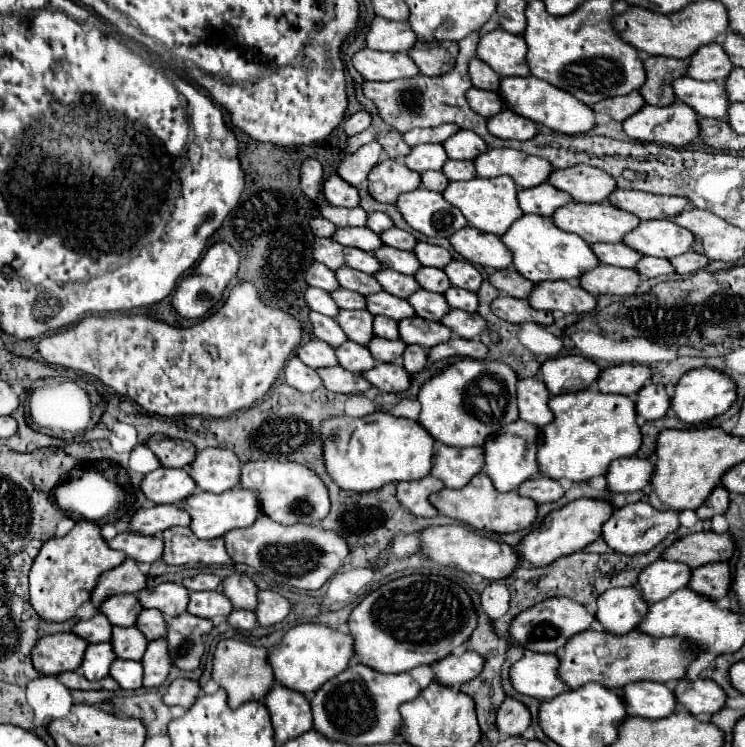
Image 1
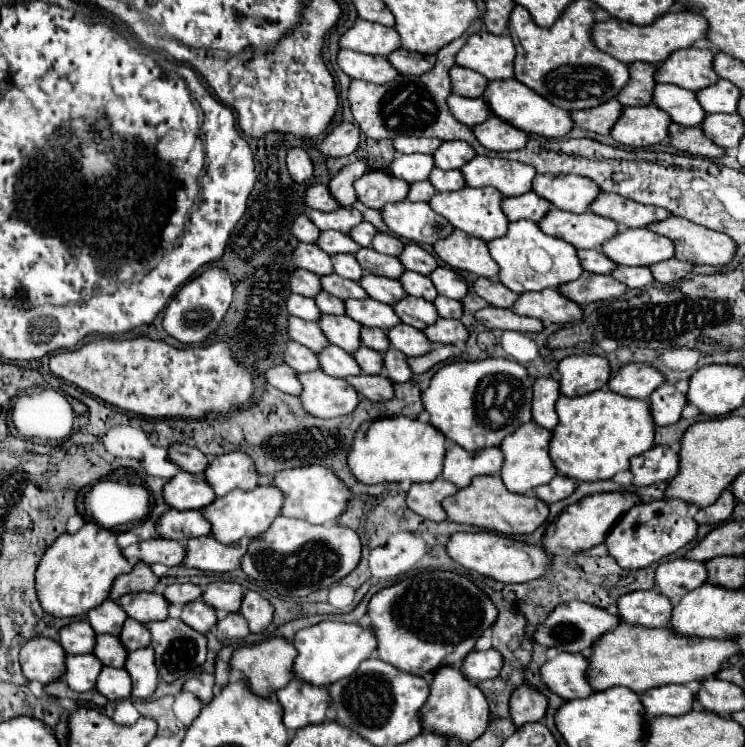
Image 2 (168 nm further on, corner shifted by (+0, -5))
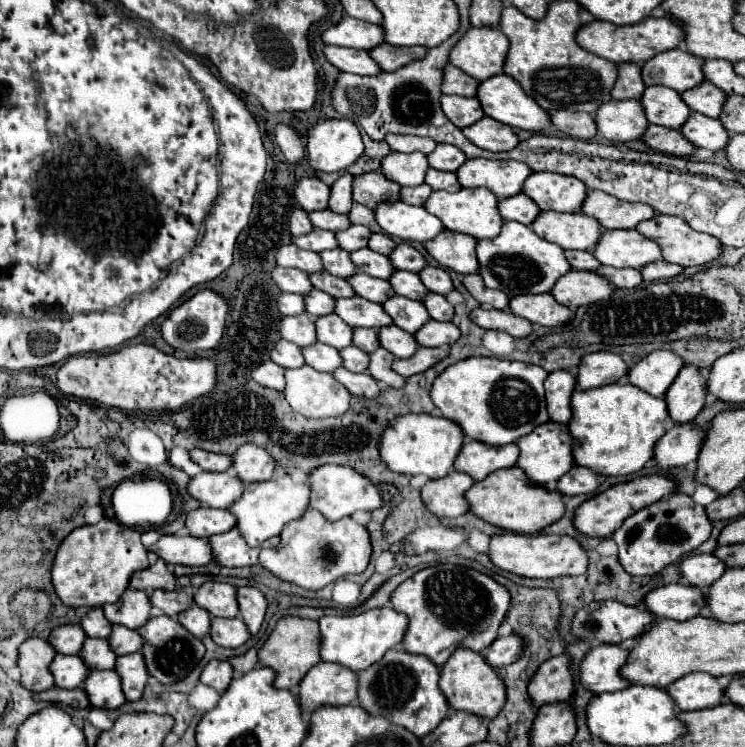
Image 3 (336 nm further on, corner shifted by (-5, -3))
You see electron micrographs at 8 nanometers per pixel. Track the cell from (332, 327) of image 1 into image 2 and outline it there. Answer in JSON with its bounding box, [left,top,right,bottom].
[288,317,328,353]

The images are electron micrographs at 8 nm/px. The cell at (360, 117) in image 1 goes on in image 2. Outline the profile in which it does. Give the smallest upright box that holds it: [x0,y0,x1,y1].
[318,123,360,157]

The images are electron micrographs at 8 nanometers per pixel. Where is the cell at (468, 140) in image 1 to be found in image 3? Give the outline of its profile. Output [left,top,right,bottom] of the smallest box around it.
[429,143,467,171]

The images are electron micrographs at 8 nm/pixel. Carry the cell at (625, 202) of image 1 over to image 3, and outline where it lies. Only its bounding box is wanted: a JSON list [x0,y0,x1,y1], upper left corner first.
[581,191,657,229]

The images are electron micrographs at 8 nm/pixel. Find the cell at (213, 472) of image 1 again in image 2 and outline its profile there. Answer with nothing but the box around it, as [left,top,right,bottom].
[204,451,258,497]

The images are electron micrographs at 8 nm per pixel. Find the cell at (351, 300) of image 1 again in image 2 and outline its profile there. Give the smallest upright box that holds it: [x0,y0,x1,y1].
[314,291,344,315]

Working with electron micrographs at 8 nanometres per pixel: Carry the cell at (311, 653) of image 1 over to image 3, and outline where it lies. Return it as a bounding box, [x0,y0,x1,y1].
[319,607,407,671]

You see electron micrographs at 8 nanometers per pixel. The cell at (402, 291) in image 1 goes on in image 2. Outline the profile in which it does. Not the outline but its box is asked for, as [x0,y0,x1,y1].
[358,275,406,305]

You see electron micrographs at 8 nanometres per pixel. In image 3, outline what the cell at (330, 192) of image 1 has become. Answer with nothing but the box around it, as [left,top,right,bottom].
[295,177,329,213]

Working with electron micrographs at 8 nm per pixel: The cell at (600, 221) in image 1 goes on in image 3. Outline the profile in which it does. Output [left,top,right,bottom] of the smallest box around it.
[531,211,603,251]

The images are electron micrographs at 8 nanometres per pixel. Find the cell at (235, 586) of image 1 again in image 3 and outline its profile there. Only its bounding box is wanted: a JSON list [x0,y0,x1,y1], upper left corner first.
[195,581,237,617]

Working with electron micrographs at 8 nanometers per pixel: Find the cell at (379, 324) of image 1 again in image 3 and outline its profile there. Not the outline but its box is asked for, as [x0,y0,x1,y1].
[353,329,379,353]

